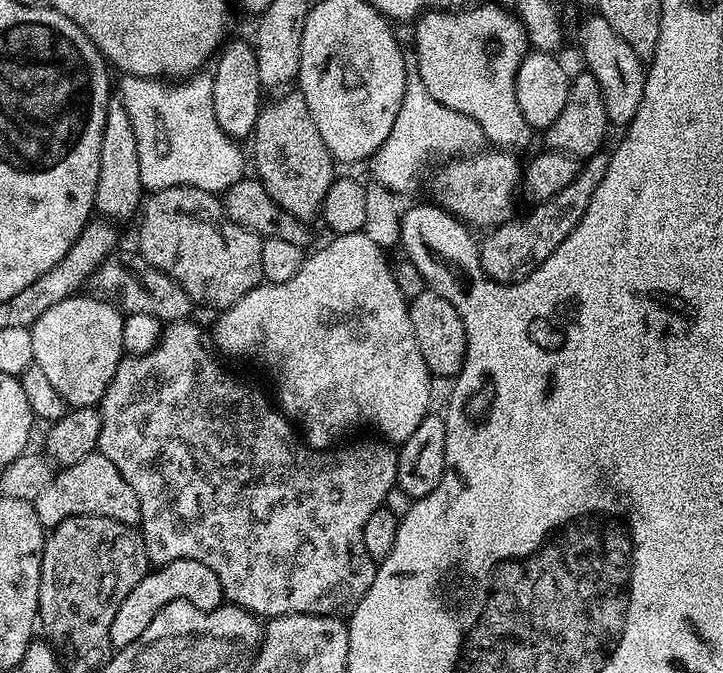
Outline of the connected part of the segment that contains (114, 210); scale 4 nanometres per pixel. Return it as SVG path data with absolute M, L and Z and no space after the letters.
M118 98L108 101L106 126L102 126L102 150L98 154L98 186L96 187L95 211L109 222L121 222L137 215L142 208L142 197L146 189L142 186L142 174L138 171L138 138L134 138L134 126L130 123L130 114Z

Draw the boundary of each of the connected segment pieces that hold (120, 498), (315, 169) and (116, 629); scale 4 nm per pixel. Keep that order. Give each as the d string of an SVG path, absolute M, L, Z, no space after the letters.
M98 450L82 458L82 462L61 467L53 475L50 486L46 486L42 494L38 494L34 503L38 510L38 522L42 522L46 530L56 528L71 516L101 516L133 526L140 523L138 494L134 494L130 482L126 482L126 478L118 474L118 466L114 466L114 462L110 462L110 458L106 458Z
M288 90L269 100L272 101L261 107L256 130L250 137L253 152L250 160L256 163L255 175L266 194L270 194L282 210L312 222L320 216L326 190L330 190L338 175L337 161L332 159L326 142L322 142L322 134L318 134L310 106L306 106L306 98L301 92Z
M193 560L170 562L149 571L148 575L142 578L142 582L138 582L138 586L134 586L130 594L126 594L122 606L118 606L118 614L114 614L114 622L110 622L110 642L113 649L125 648L130 646L130 642L142 638L146 626L154 622L154 614L158 614L162 606L175 600L185 600L198 606L198 610L212 612L225 603L222 582L218 582L218 574L214 574L210 566Z

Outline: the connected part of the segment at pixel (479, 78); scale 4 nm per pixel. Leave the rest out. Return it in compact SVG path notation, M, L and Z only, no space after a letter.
M492 2L477 8L429 10L415 21L414 27L414 55L426 91L442 106L474 118L489 145L514 150L526 147L534 130L518 110L516 75L522 58L530 51L520 19Z

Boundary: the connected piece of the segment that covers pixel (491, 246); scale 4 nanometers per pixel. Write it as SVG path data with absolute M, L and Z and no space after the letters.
M604 152L596 153L581 165L579 174L574 182L570 182L565 189L560 190L552 199L532 206L528 216L507 220L505 224L498 224L487 233L485 240L479 241L480 265L488 272L491 280L499 284L513 284L526 278L535 268L542 266L550 256L569 237L570 231L582 220L590 198L598 188L598 183L606 174L609 165L609 155Z

